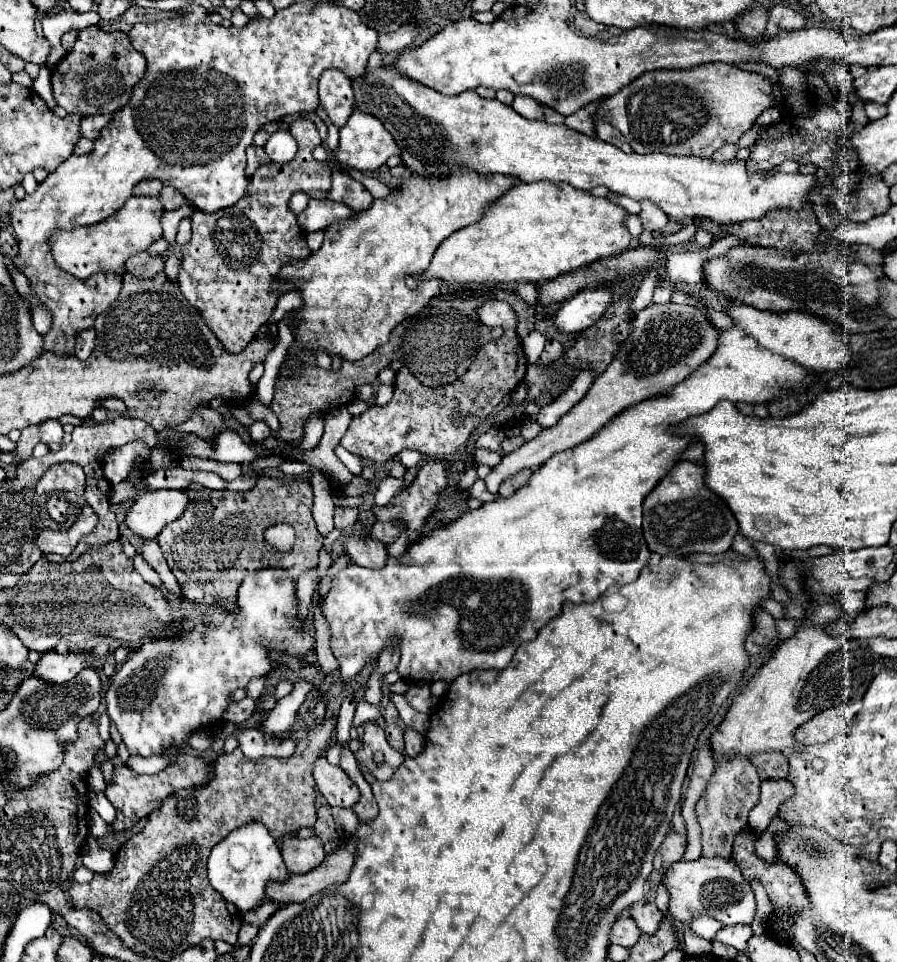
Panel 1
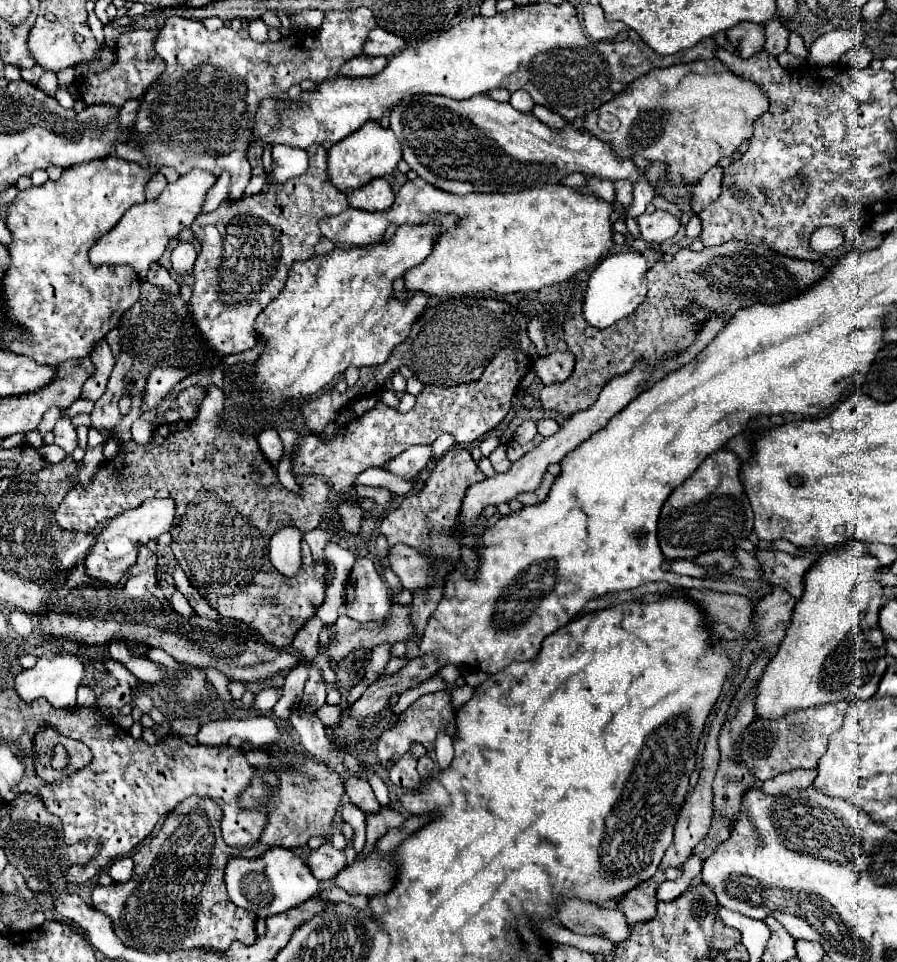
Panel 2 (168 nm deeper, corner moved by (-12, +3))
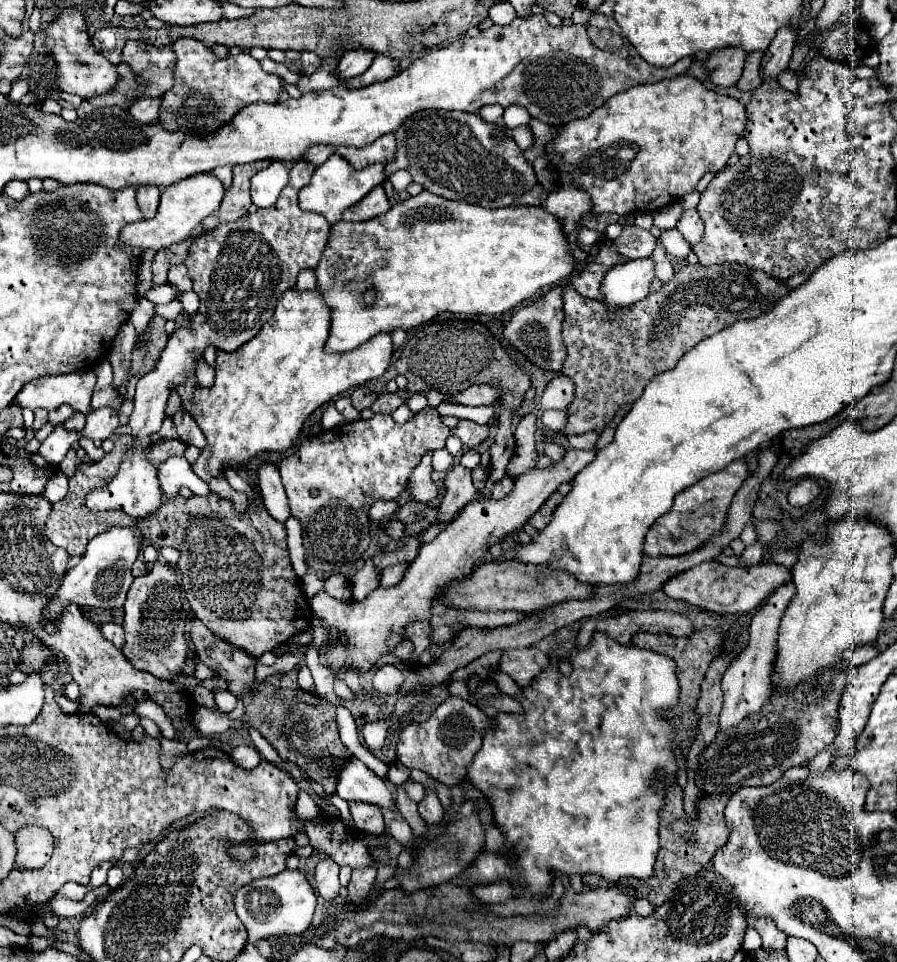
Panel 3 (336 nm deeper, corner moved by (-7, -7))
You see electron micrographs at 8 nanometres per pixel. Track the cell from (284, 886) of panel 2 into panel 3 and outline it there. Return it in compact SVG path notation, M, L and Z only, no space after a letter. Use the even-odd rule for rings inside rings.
M283 870L275 876L253 880L235 892L235 912L245 924L251 944L255 944L259 938L303 934L311 926L315 904L317 896L301 870Z

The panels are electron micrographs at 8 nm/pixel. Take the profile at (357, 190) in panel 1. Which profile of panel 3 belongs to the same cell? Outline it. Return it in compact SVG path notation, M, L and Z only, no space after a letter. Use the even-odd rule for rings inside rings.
M375 186L359 204L355 204L343 212L343 220L347 220L347 222L371 220L375 216L385 214L389 208L391 208L391 204L383 192L383 186Z

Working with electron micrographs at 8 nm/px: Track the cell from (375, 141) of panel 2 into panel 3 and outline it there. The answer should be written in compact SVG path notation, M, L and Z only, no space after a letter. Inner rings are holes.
M335 154L335 156L329 156L327 162L315 170L311 182L299 192L299 206L301 210L307 210L307 212L319 212L327 218L329 224L335 224L341 220L341 214L345 208L365 198L375 186L383 184L385 178L387 178L385 164L371 164L363 170L357 170L357 168L351 168L351 164L347 164L343 156Z

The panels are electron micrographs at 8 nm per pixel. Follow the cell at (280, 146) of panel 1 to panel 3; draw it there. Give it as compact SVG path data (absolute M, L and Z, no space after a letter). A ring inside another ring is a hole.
M271 160L267 168L259 170L251 178L253 204L257 208L271 208L277 202L281 190L285 188L287 180L289 180L289 168L279 160Z

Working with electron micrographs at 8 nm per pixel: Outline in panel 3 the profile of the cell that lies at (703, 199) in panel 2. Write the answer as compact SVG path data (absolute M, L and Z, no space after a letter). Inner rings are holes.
M689 208L689 210L683 212L681 220L677 222L677 230L683 234L683 238L691 246L695 246L701 240L701 236L703 236L703 222L701 222L701 216L699 216L697 208Z

